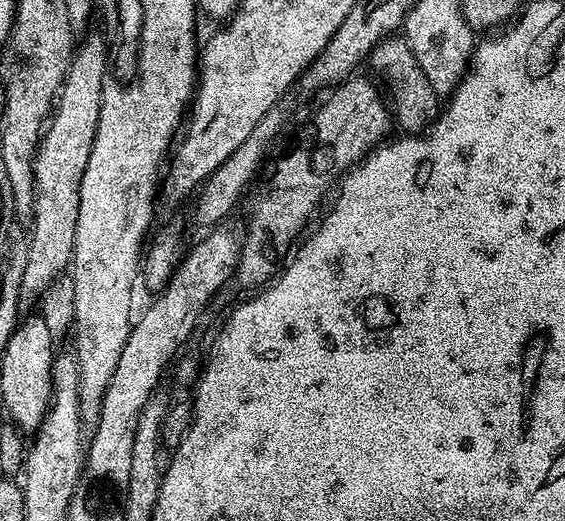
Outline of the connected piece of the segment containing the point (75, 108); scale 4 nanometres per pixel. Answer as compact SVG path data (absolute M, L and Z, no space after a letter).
M87 32L86 38L81 38L80 44L77 46L76 52L71 56L70 66L66 69L66 78L62 84L62 90L58 92L58 96L54 102L54 108L48 118L48 124L45 126L42 139L38 142L38 150L34 156L34 208L32 210L32 218L34 217L34 226L30 229L30 246L24 250L26 262L24 263L23 282L20 283L19 295L23 302L37 302L42 294L49 289L53 281L58 280L71 268L72 258L74 255L74 240L76 239L76 219L80 215L80 183L84 179L84 167L88 167L88 155L92 155L92 143L96 139L96 127L100 119L100 99L102 98L102 84L108 80L106 73L106 41L98 33Z

